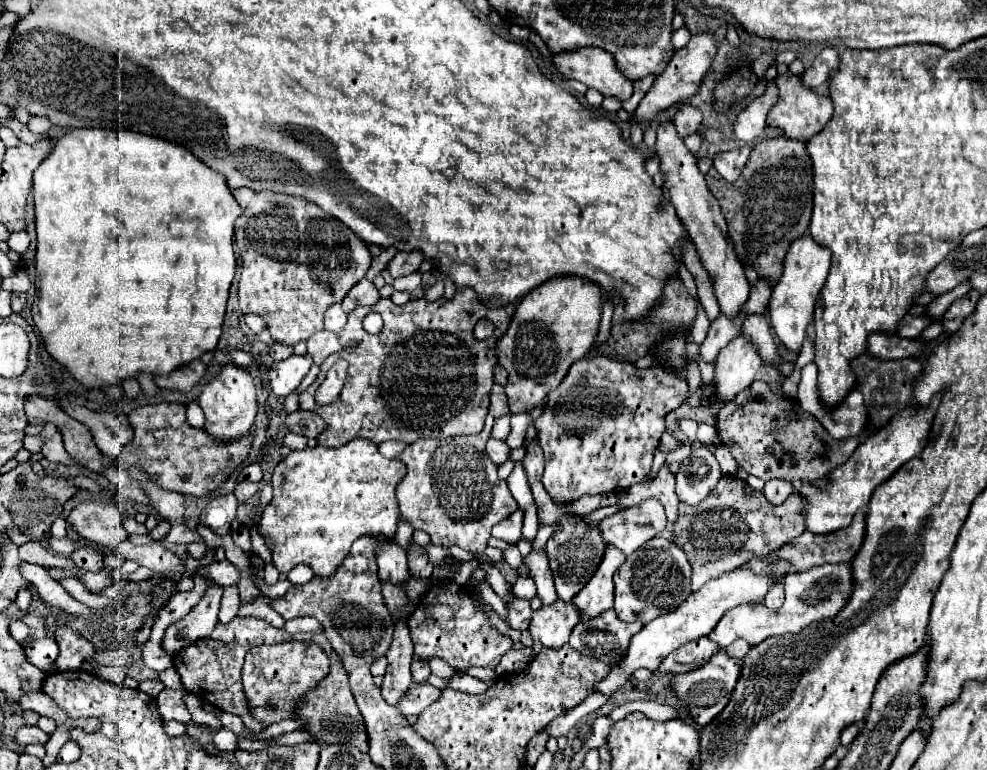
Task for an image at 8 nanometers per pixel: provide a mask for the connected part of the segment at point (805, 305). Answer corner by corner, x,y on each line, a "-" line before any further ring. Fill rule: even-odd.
800,237
792,243
786,259
784,259
784,273
778,279
778,285
772,291
772,299
768,305
770,313
770,325
774,327
776,337
782,341
782,345
792,351
800,353
808,325
814,321
814,307
816,299
826,283
830,271
830,251
814,243
812,237

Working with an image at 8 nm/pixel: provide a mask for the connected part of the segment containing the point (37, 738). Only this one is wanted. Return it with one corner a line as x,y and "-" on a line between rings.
22,727
18,733
16,733
16,743
18,745
46,745
50,739
48,733
44,733
40,727

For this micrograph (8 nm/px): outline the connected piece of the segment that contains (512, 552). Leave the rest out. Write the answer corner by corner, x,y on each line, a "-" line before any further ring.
508,547
508,549
502,553
502,559
504,559
512,569
518,569
520,563
522,563
522,555
516,553
516,547

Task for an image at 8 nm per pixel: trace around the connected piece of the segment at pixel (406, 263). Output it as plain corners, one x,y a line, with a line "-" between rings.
400,251
394,255
394,259
388,263
388,271
390,275
396,279
396,277
402,277
402,275
410,275
414,271
418,271
422,263
422,253
420,251
412,251
412,253
406,253
406,251

